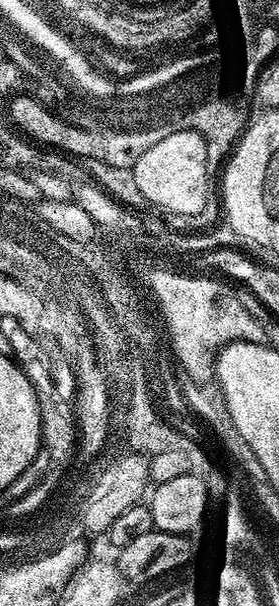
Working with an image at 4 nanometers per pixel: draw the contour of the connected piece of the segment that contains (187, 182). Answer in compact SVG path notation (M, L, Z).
M197 132L168 134L141 155L132 167L135 183L143 194L146 205L158 209L164 205L173 218L197 216L206 211L207 198L207 146Z

